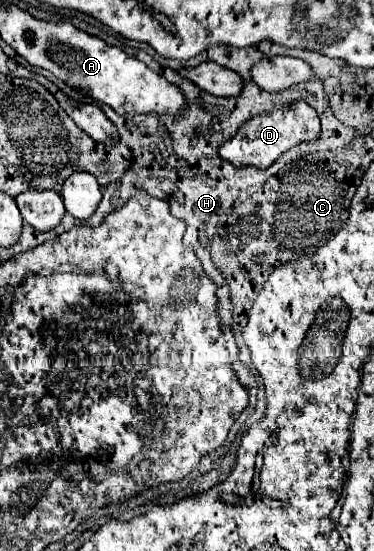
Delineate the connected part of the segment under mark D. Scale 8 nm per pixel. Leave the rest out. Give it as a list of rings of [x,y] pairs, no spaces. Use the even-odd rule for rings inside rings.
[[[292,103],[288,109],[272,111],[266,115],[258,115],[242,125],[238,133],[220,147],[220,157],[234,167],[256,167],[268,169],[282,153],[300,145],[300,143],[314,143],[320,137],[320,119],[316,111],[308,103]]]

